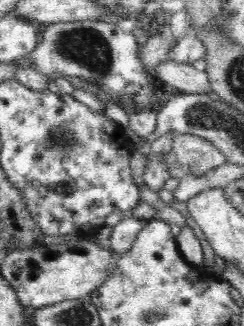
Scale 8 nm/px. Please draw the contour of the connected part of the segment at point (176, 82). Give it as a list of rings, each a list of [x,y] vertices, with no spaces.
[[[170,58],[156,68],[156,77],[182,93],[204,94],[212,91],[206,71],[198,71],[191,64],[180,64]]]

